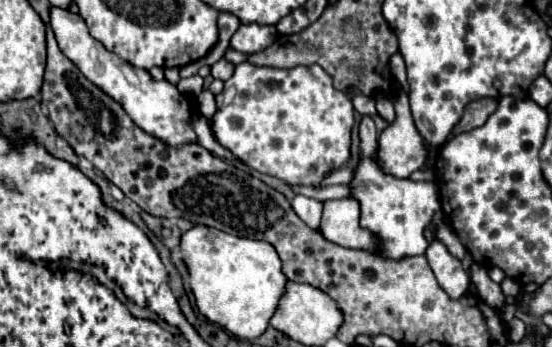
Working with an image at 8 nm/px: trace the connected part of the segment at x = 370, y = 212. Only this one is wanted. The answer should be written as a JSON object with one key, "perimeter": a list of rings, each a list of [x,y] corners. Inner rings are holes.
{"perimeter":[[[363,118],[359,124],[361,136],[361,162],[351,180],[353,198],[361,204],[361,226],[369,228],[377,234],[383,242],[381,254],[391,260],[401,260],[407,256],[419,256],[427,250],[427,240],[423,236],[425,226],[431,224],[433,214],[441,208],[439,190],[435,182],[411,182],[399,180],[393,176],[385,176],[379,166],[375,164],[375,150],[377,150],[377,132],[371,118]]]}

